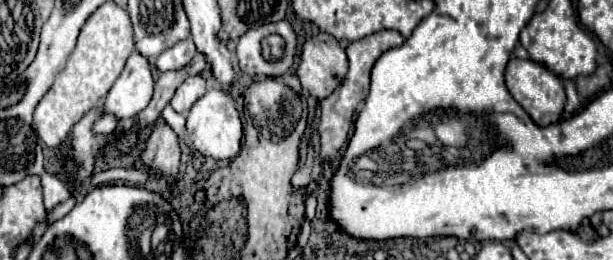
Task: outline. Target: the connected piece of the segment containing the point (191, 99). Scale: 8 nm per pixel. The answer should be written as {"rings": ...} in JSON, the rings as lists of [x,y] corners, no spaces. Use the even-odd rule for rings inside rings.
{"rings":[[[194,75],[188,77],[174,93],[170,105],[174,107],[174,111],[178,113],[186,113],[190,111],[190,107],[206,93],[206,79],[202,75]]]}

